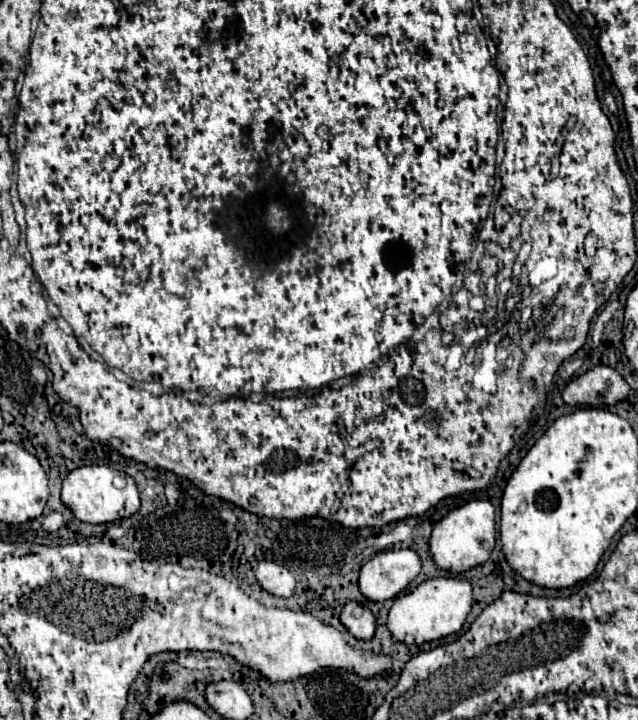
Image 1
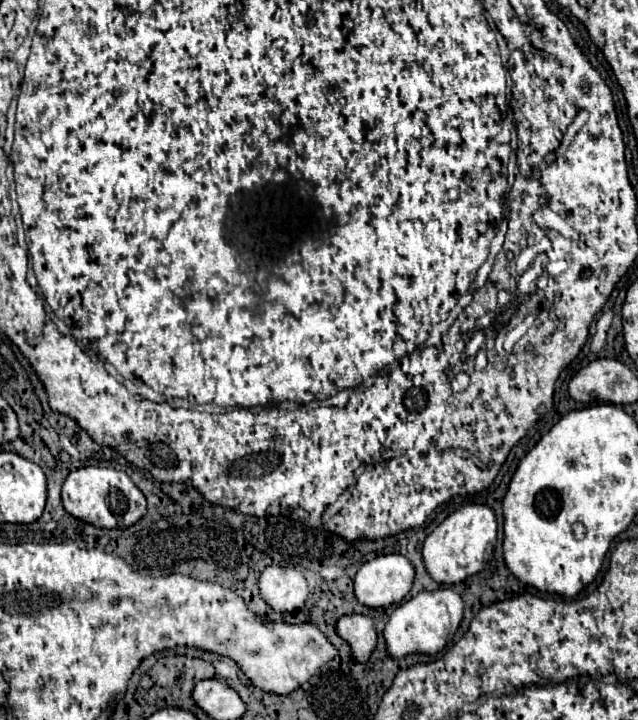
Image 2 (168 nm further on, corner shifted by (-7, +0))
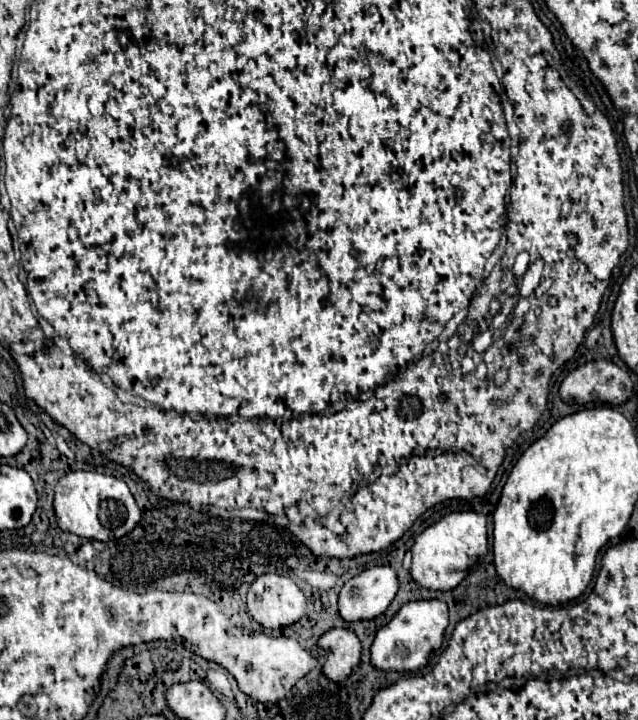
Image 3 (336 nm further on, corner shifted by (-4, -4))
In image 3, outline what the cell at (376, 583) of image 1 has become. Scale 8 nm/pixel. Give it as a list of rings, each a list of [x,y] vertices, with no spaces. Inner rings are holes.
[[[375,566],[345,582],[339,592],[339,616],[345,622],[373,620],[381,616],[399,590],[397,574],[391,566]]]

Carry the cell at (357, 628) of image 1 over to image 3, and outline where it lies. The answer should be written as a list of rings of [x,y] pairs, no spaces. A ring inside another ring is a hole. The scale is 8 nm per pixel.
[[[347,628],[327,630],[319,638],[317,646],[327,652],[323,676],[331,682],[343,682],[351,674],[353,666],[357,666],[361,660],[361,642]]]

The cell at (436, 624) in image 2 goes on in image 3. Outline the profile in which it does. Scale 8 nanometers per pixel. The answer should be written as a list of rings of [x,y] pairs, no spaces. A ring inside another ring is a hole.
[[[415,600],[401,606],[393,620],[383,626],[371,644],[371,664],[383,672],[415,672],[427,664],[427,656],[439,650],[447,628],[447,604],[441,600]]]

